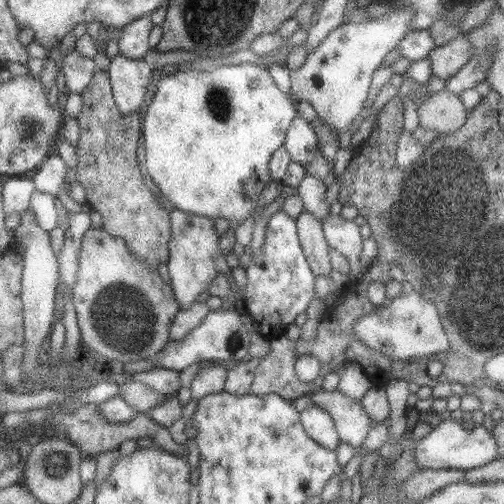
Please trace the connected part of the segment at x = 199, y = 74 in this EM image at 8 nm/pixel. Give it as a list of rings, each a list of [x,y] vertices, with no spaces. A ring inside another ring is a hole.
[[[225,60],[220,64],[220,68],[216,68],[216,70],[205,72],[202,72],[199,68],[198,70],[177,70],[171,75],[162,76],[156,82],[156,93],[154,94],[154,98],[152,98],[152,102],[148,104],[145,118],[141,120],[142,137],[145,137],[146,142],[146,172],[148,172],[148,176],[152,178],[154,184],[160,189],[163,197],[167,201],[172,202],[176,209],[180,209],[191,215],[205,216],[211,219],[225,218],[228,222],[238,221],[239,225],[249,216],[249,212],[258,202],[260,192],[268,187],[270,181],[272,181],[268,172],[269,160],[272,154],[283,146],[290,124],[294,118],[298,117],[296,101],[293,97],[282,93],[278,89],[270,72],[271,70],[268,71],[268,68],[265,68],[261,64],[238,64],[238,66],[234,66]]]

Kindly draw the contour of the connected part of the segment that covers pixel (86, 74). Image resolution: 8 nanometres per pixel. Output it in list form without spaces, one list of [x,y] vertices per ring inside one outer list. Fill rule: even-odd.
[[[70,50],[63,60],[62,72],[66,80],[66,92],[80,93],[88,86],[94,71],[96,62],[92,59],[80,56],[76,50]]]

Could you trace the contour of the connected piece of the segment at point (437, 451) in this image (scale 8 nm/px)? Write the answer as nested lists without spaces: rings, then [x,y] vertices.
[[[442,420],[422,439],[415,441],[414,461],[420,469],[462,470],[464,472],[498,460],[500,450],[492,433],[484,425],[465,425],[463,422]]]

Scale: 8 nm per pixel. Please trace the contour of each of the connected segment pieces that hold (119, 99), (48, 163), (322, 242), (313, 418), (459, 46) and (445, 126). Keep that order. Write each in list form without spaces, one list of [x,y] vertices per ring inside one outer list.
[[[121,55],[112,58],[107,68],[113,99],[120,114],[135,116],[144,102],[154,69],[143,59],[132,60]]]
[[[50,155],[30,175],[35,190],[58,199],[58,196],[66,191],[66,168],[67,165],[59,155]]]
[[[301,212],[296,218],[297,235],[309,268],[317,276],[330,276],[332,272],[323,222],[312,213]]]
[[[312,404],[299,413],[306,434],[320,446],[335,451],[341,443],[331,416],[322,408]]]
[[[458,33],[456,38],[443,46],[434,48],[428,55],[432,64],[432,73],[438,78],[447,80],[466,65],[472,57],[472,42],[468,42],[465,34]]]
[[[445,88],[429,95],[417,109],[419,125],[439,135],[446,135],[459,130],[467,120],[470,110],[464,107],[457,94]]]

